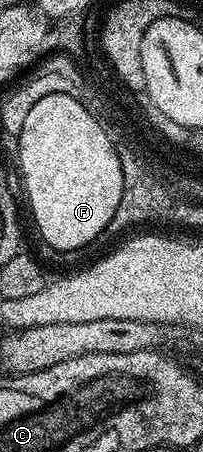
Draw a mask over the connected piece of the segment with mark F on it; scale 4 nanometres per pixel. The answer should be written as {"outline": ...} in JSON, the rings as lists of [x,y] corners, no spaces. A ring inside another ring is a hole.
{"outline":[[[54,93],[38,101],[27,114],[18,136],[20,171],[24,174],[24,191],[32,206],[32,219],[45,245],[56,251],[76,251],[94,242],[99,235],[103,236],[124,192],[124,174],[119,155],[104,131],[103,122],[72,95]]]}

